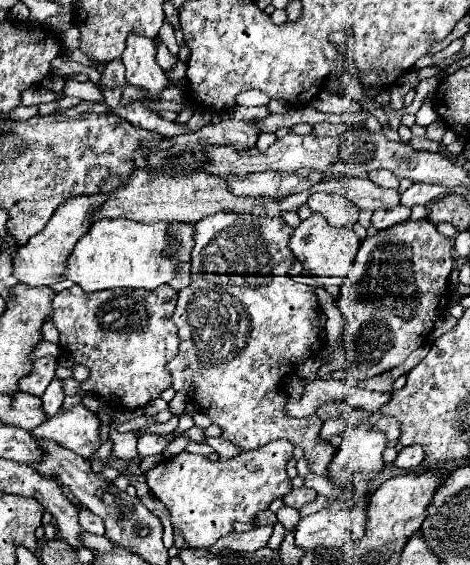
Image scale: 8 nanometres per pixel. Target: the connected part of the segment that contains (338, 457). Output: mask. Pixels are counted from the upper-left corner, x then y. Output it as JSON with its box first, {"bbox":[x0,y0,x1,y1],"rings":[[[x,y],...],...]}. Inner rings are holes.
{"bbox":[329,427,387,483],"rings":[[[355,427],[343,435],[343,445],[329,463],[329,475],[337,483],[349,483],[355,471],[375,479],[383,469],[381,453],[387,445],[387,433],[379,429]]]}

